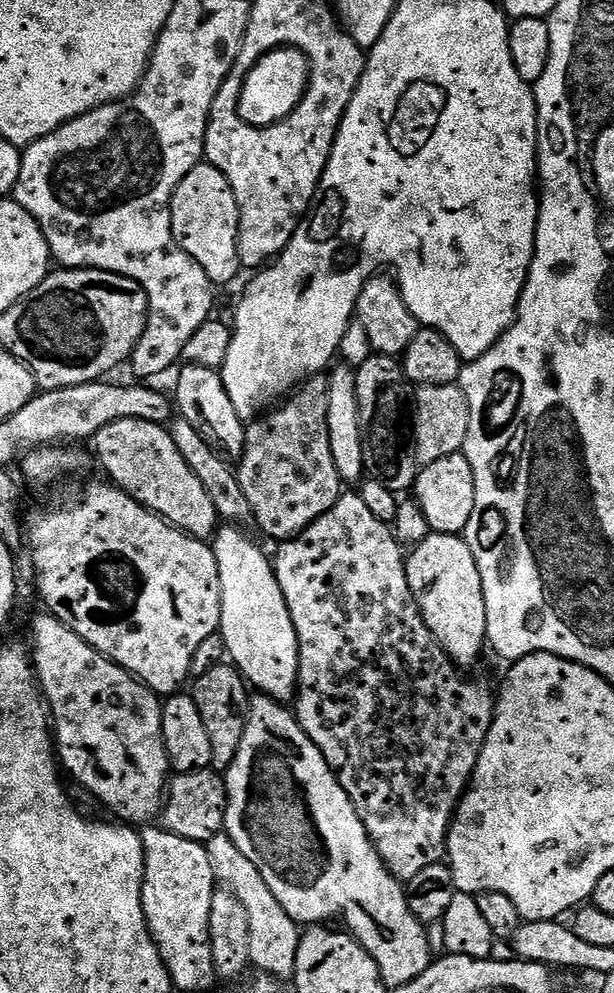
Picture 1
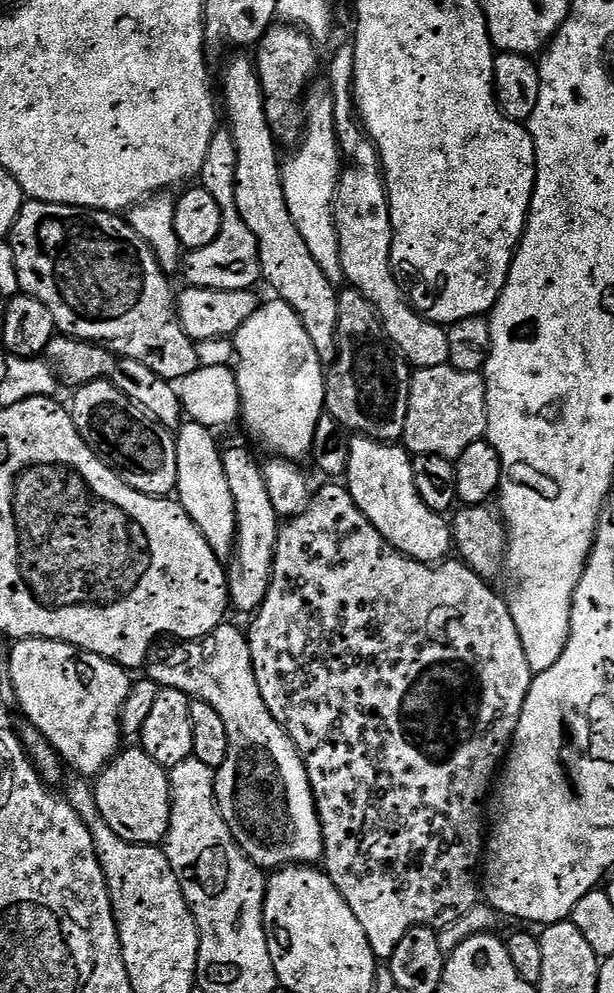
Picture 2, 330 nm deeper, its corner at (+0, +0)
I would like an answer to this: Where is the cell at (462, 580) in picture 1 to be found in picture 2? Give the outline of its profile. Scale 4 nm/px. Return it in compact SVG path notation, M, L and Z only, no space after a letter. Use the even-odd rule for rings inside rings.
M357 435L350 446L350 466L346 473L346 487L348 493L354 498L354 502L366 514L366 518L370 518L370 522L382 534L382 538L386 538L390 543L392 543L401 554L409 556L411 560L417 560L423 564L439 564L449 559L450 553L453 551L454 545L452 542L452 529L449 521L445 519L441 513L430 510L430 506L426 506L426 502L422 502L422 498L418 494L418 486L414 486L414 470L412 469L412 461L413 457L409 455L403 447L397 446L395 443L385 442L383 440L371 440L369 436Z

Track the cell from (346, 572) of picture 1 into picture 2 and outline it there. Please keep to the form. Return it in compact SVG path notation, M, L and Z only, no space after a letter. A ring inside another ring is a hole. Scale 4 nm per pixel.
M328 482L325 484L328 484L325 488L320 488L317 492L315 489L311 493L304 511L291 517L281 527L276 543L276 553L272 559L270 586L266 590L266 598L251 617L251 620L253 619L252 625L246 628L246 635L250 646L254 678L258 682L262 702L266 702L266 710L270 710L270 714L274 714L276 721L287 730L288 737L296 743L296 749L304 757L304 765L312 783L312 793L316 795L316 806L320 814L320 825L324 835L323 871L328 873L328 877L332 879L334 886L342 894L346 906L350 906L350 910L354 910L354 918L358 918L358 922L362 922L362 930L366 930L366 942L370 942L370 950L376 955L377 961L387 962L391 960L398 942L402 942L402 938L406 938L406 934L411 928L441 930L448 924L454 923L456 919L462 918L481 899L482 888L478 883L478 869L481 867L482 857L486 851L486 805L490 800L490 789L501 771L502 761L507 757L512 736L518 730L518 722L522 718L522 706L526 702L526 694L532 685L534 673L530 670L530 662L526 662L526 650L522 650L522 638L518 638L518 626L514 626L509 601L505 597L503 600L492 589L493 585L489 581L474 570L470 570L467 564L459 558L449 558L439 564L423 564L417 560L411 560L409 556L404 556L386 538L382 538L382 534L370 522L370 518L366 518L366 514L354 502L354 498L348 493L347 487L343 483Z

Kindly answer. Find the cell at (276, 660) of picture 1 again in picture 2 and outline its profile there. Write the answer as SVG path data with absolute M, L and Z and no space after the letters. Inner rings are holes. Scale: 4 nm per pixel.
M181 423L176 437L178 458L178 482L175 495L178 503L190 514L198 526L202 538L210 542L214 554L221 558L233 555L236 546L236 511L234 494L230 494L230 482L226 482L226 470L222 470L222 448L216 445L213 429L205 424Z

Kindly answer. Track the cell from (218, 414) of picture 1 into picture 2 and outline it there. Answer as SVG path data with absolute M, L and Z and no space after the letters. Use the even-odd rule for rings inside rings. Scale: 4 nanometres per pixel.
M227 448L222 452L222 470L226 470L226 482L230 482L230 494L234 494L234 510L236 511L236 546L234 559L227 565L228 599L231 607L240 612L255 613L266 598L266 590L272 577L272 559L276 553L278 534L282 527L274 510L274 502L270 502L270 490L266 486L266 478L261 461L256 461L244 448Z

